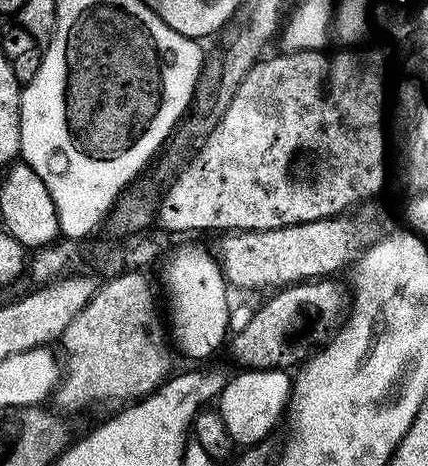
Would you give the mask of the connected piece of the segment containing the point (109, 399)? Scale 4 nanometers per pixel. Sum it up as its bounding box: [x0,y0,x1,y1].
[54,270,173,413]

